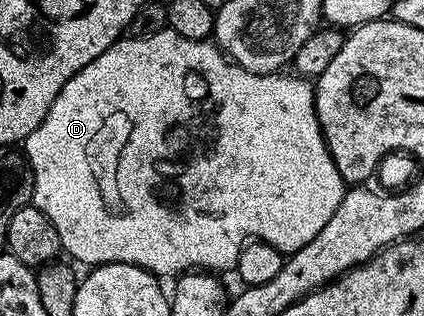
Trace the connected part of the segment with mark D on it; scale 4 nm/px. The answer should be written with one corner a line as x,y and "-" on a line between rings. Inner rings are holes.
169,28
147,38
123,36
60,88
60,96
56,96
52,108
48,108
48,116
26,137
24,153
34,173
33,205
38,206
40,212
52,220
56,232
60,232
63,251
70,253
75,263
87,262
90,268
115,262
139,266
155,276
181,276
187,272
233,271
242,247
251,240
267,242
283,252
304,248
304,244
311,242
316,232
332,220
332,212
336,212
344,193
344,183
318,123
313,85
305,77
291,77
286,72
257,74
246,70
237,62
231,62
213,41
188,40

